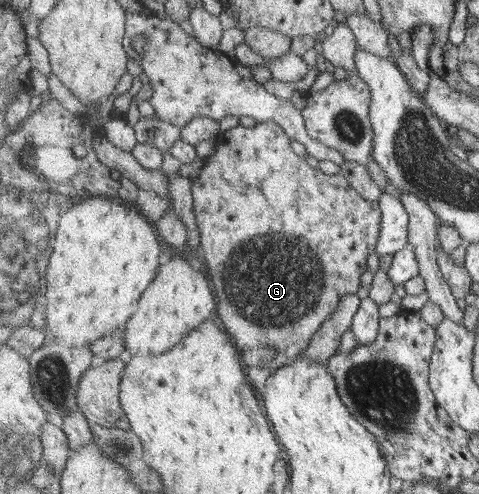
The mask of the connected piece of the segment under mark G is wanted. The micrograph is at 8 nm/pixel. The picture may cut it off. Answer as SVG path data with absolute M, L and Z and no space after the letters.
M267 121L266 123L257 122L254 127L245 128L243 126L238 125L237 127L233 127L227 131L220 131L217 134L216 138L216 151L210 156L206 157L203 160L202 168L200 169L200 173L196 178L192 179L192 195L194 196L194 214L196 218L196 224L198 226L198 232L200 234L200 259L204 263L207 271L211 275L213 294L217 296L218 306L217 311L219 312L219 316L224 323L226 330L233 336L235 336L236 343L240 346L240 351L247 357L247 362L249 365L258 366L261 368L266 368L269 371L274 371L283 365L286 365L291 359L295 358L297 355L300 355L304 352L313 337L317 334L317 331L322 327L322 324L326 322L326 320L335 312L335 309L338 307L340 300L343 298L343 295L351 294L355 292L359 292L361 290L361 276L363 276L363 272L367 269L367 258L376 252L376 248L378 247L379 235L381 235L382 228L382 208L380 204L375 201L368 201L365 197L361 196L357 190L353 189L347 181L342 177L340 173L327 175L323 174L323 172L318 168L313 168L313 166L309 166L306 161L304 161L303 154L300 152L300 148L293 142L292 138L286 133L286 130L275 121Z

